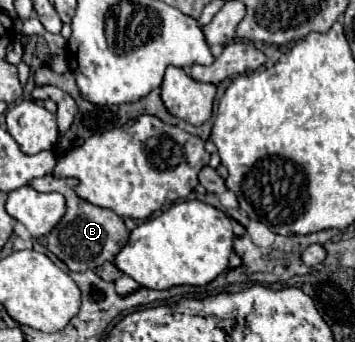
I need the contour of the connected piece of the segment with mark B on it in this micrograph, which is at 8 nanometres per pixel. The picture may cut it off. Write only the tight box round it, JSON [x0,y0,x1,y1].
[30,175,130,271]

